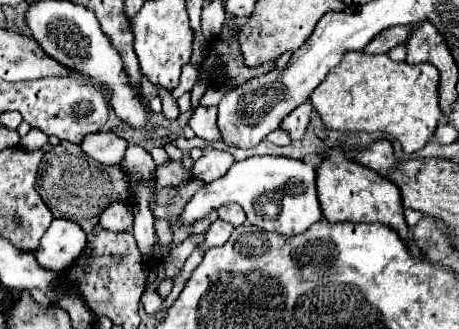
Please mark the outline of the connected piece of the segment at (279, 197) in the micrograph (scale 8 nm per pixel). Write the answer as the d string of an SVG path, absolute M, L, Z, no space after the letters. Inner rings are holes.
M272 155L250 157L246 161L234 163L226 171L226 175L198 189L194 197L184 205L184 211L178 217L178 225L190 227L196 221L204 219L212 209L218 209L228 201L236 201L244 209L250 225L264 227L266 231L276 231L286 237L304 233L310 225L322 219L322 209L318 205L314 179L316 179L314 167L306 165L304 161L288 159L288 157L272 157Z

